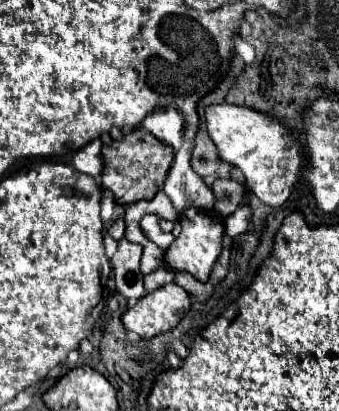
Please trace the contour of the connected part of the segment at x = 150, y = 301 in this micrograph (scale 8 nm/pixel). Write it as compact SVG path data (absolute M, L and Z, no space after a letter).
M167 283L143 295L123 313L121 321L127 331L133 331L143 339L151 339L163 331L173 329L189 311L189 307L189 293L177 283Z

